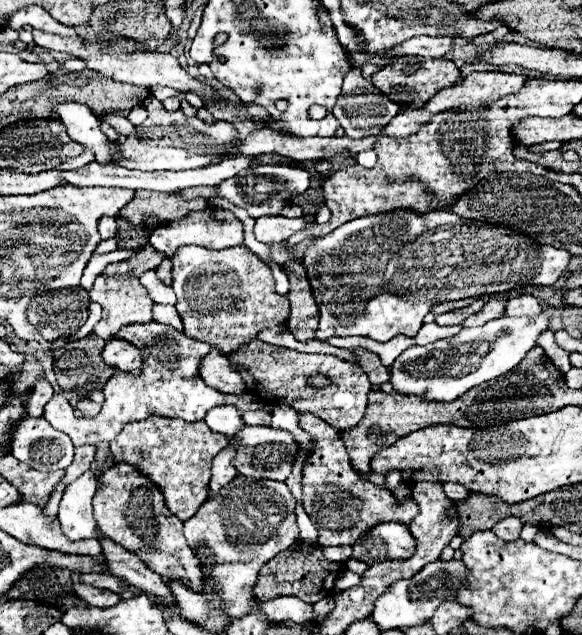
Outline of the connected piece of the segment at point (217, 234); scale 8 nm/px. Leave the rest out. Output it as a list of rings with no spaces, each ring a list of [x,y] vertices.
[[[207,206],[203,210],[189,212],[187,216],[175,220],[175,222],[157,226],[149,236],[149,242],[165,256],[173,256],[173,252],[177,252],[177,248],[187,246],[187,244],[195,244],[195,246],[211,248],[211,250],[225,250],[225,248],[243,244],[243,222],[239,218],[235,218],[229,210]]]

